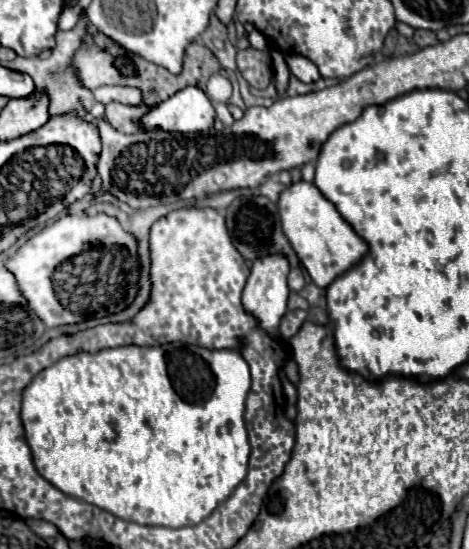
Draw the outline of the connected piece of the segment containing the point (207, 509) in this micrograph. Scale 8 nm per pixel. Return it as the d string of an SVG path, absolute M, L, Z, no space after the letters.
M166 344L162 348L146 348L146 346L120 346L110 350L100 350L98 354L80 352L74 356L60 358L46 370L42 370L30 386L24 390L22 398L22 422L26 430L26 440L34 456L36 470L58 490L64 494L94 504L102 510L112 512L122 520L130 520L146 526L194 526L202 522L224 498L232 494L232 490L244 480L248 472L250 444L248 432L244 424L244 402L250 390L250 370L244 358L236 350L208 350L200 346L188 344Z

